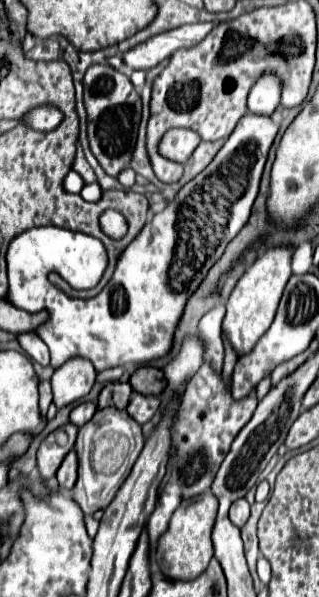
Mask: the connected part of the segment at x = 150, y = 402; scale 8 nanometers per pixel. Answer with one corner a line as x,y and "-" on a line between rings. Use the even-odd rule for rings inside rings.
141,393
131,395
131,403
127,405
127,413
139,423
147,423
159,411
159,397
147,397

